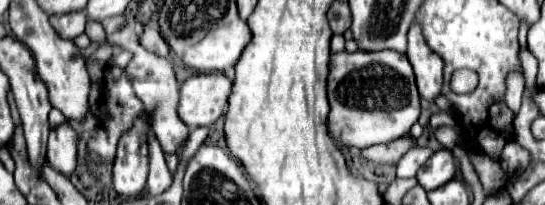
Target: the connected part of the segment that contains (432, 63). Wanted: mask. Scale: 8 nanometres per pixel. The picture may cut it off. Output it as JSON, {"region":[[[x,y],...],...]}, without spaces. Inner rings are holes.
{"region":[[[413,24],[409,28],[409,46],[407,46],[407,58],[415,70],[417,76],[417,88],[423,98],[433,102],[437,94],[441,94],[443,84],[443,60],[425,44],[423,30],[419,24]]]}

